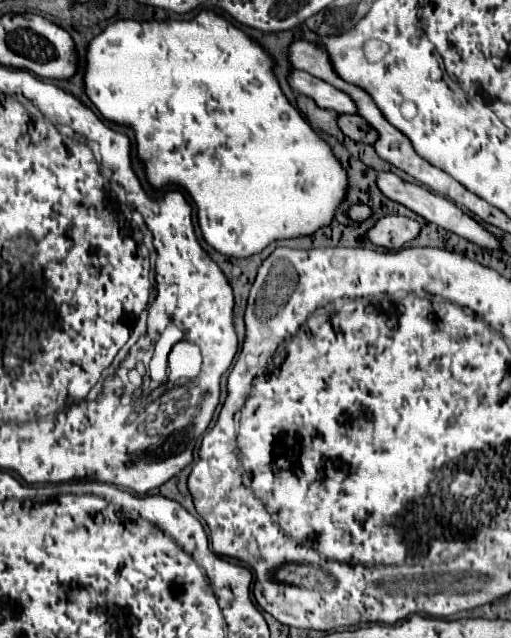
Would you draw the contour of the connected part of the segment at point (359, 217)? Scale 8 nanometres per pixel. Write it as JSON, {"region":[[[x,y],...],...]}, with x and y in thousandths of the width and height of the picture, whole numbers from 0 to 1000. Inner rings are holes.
{"region":[[[689,321],[689,324],[681,328],[681,340],[685,340],[689,346],[708,350],[708,346],[716,346],[716,343],[728,340],[728,328],[716,324],[716,321]]]}

